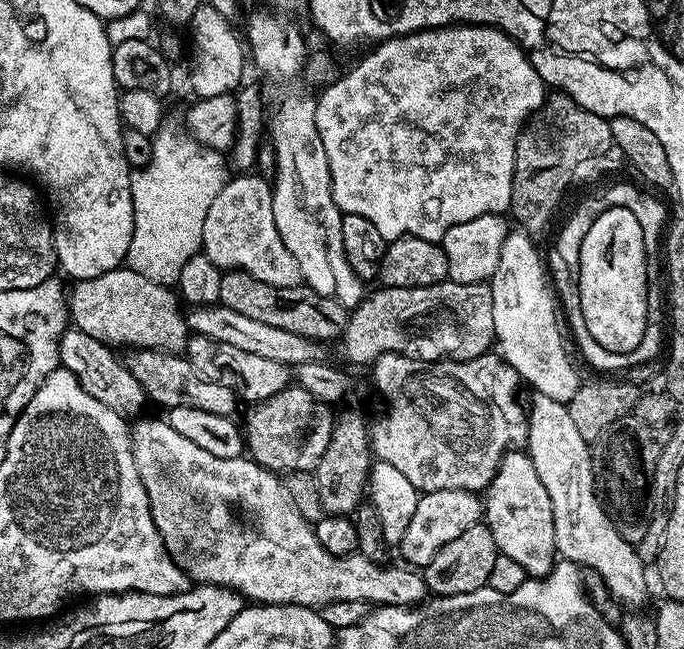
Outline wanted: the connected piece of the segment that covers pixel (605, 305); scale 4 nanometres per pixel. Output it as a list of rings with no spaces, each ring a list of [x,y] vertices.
[[[608,208],[587,231],[580,254],[579,286],[586,328],[598,346],[612,352],[634,350],[648,325],[648,279],[642,226],[630,210]]]

